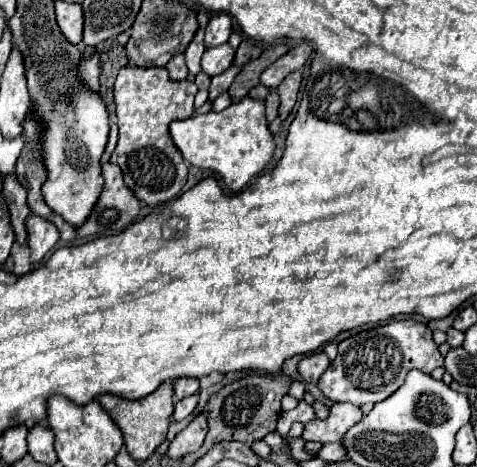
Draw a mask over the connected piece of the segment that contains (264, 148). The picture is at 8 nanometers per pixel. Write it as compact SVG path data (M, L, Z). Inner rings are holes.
M248 96L236 104L230 104L222 112L174 120L170 124L170 134L184 160L198 168L210 168L218 172L224 184L234 192L242 190L256 174L260 174L274 156L274 138L264 116L264 102Z

